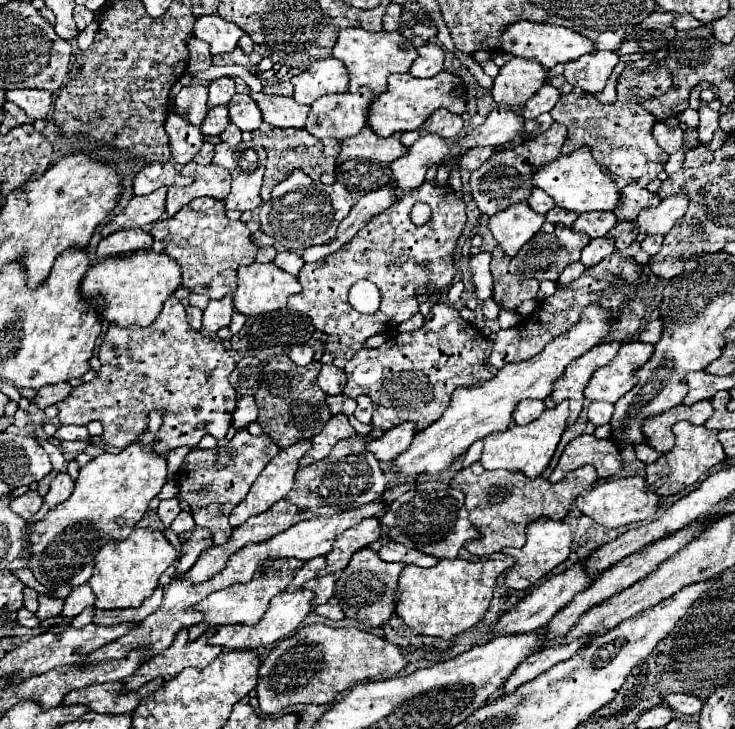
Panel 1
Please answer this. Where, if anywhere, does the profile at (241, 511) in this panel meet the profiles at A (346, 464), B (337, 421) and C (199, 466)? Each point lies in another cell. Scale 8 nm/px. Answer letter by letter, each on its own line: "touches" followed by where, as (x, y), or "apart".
A: touches (274, 504)
B: touches (306, 452)
C: touches (249, 488)

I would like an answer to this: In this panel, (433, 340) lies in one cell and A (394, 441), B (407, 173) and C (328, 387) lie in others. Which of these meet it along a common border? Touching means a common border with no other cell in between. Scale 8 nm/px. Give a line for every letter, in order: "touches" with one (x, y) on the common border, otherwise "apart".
A: touches (404, 422)
B: apart
C: touches (346, 380)

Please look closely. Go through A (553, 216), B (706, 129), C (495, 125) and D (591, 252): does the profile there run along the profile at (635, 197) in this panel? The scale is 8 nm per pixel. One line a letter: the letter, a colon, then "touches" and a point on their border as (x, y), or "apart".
A: apart
B: apart
C: apart
D: apart

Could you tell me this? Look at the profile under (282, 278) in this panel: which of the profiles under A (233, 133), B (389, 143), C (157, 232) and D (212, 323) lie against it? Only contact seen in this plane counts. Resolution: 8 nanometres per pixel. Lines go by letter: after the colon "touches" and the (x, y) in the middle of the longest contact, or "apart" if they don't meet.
A: apart
B: apart
C: touches (236, 275)
D: touches (233, 303)

